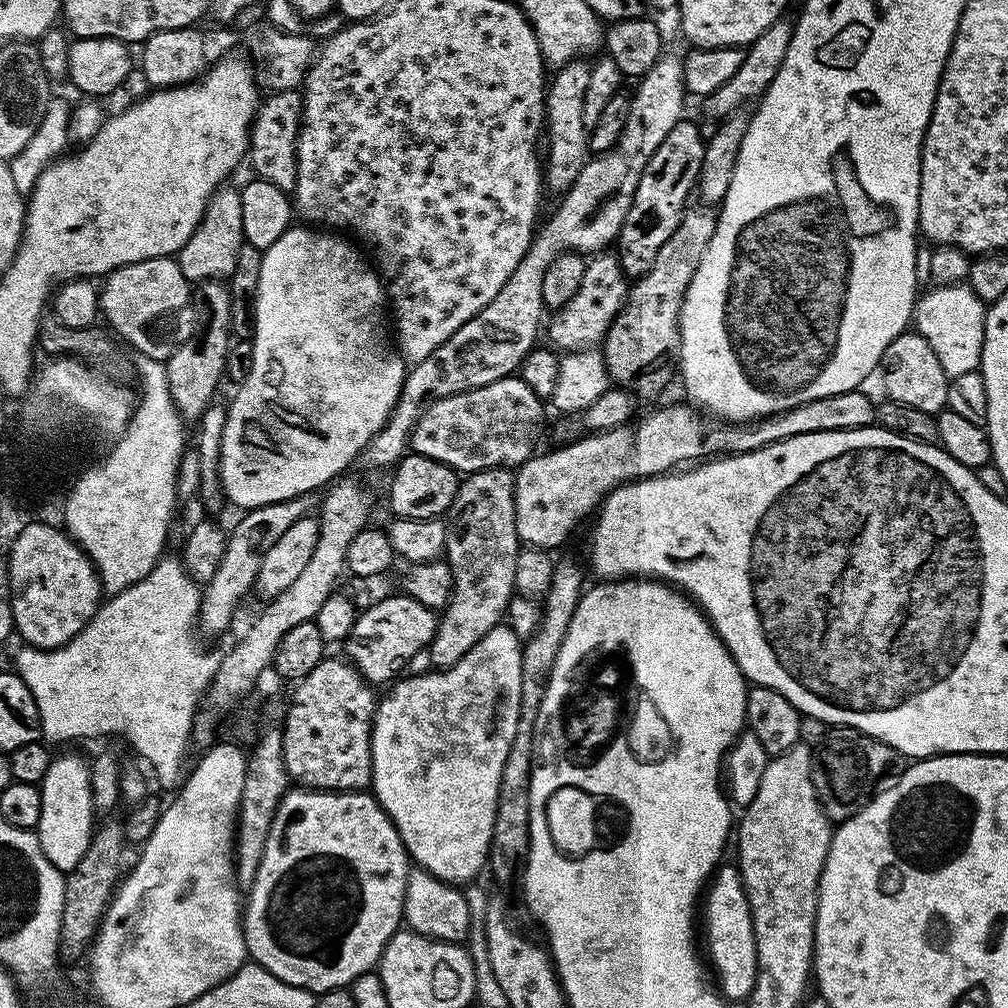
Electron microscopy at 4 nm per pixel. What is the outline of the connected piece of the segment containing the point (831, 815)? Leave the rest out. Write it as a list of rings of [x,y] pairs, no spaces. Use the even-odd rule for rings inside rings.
[[[836,726],[820,745],[815,745],[812,758],[812,781],[816,797],[829,821],[843,822],[858,814],[878,792],[884,792],[900,779],[906,757],[886,742],[875,740],[856,728]]]

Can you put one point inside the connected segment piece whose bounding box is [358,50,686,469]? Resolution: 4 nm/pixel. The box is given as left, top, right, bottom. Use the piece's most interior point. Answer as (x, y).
(495, 342)

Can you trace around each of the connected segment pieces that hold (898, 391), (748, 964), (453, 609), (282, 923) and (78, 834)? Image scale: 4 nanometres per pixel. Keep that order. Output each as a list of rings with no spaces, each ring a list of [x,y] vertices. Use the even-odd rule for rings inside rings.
[[[912,330],[901,332],[884,352],[882,372],[884,368],[884,388],[888,396],[896,404],[905,404],[916,412],[932,412],[939,414],[945,411],[948,402],[949,376],[942,370],[942,362],[938,362],[938,354],[930,350],[930,342]]]
[[[717,871],[707,885],[706,899],[702,904],[702,944],[703,947],[704,944],[708,947],[706,960],[714,973],[720,995],[729,1002],[747,1001],[756,981],[756,943],[752,911],[744,893],[744,883],[740,881],[739,871]]]
[[[509,467],[469,473],[447,513],[444,560],[452,576],[452,592],[437,623],[428,655],[437,669],[458,663],[507,613],[517,587],[520,539],[514,514],[515,473]]]
[[[299,786],[293,787],[285,792],[280,800],[280,805],[276,807],[256,877],[252,879],[247,889],[248,896],[246,892],[246,903],[242,908],[242,931],[247,955],[267,972],[274,974],[274,978],[290,986],[305,988],[307,992],[319,994],[333,992],[335,988],[347,989],[363,972],[373,971],[379,965],[380,955],[384,952],[386,942],[390,942],[390,938],[401,927],[406,878],[409,871],[410,857],[407,850],[404,849],[398,830],[393,826],[391,818],[384,813],[383,806],[377,802],[371,791],[318,792]]]
[[[57,755],[38,787],[42,798],[42,814],[34,831],[49,862],[60,872],[67,874],[78,866],[86,854],[94,833],[89,761],[84,761],[80,756]]]

